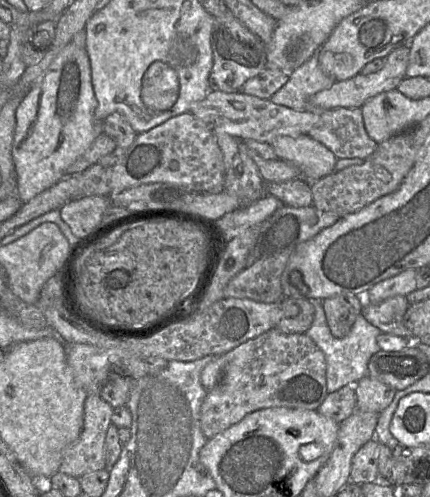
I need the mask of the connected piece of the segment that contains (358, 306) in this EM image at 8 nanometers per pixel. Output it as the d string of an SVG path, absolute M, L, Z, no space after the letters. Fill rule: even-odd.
M352 293L340 294L323 300L323 308L332 335L343 338L362 311L362 297Z

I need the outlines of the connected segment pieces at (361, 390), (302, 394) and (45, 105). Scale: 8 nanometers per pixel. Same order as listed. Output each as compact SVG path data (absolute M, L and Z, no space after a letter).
M368 376L356 385L356 410L381 414L393 401L397 390Z
M271 329L223 357L222 378L214 389L207 392L201 406L201 430L207 439L258 410L290 408L317 411L328 394L325 355L306 333Z
M70 42L24 96L16 110L11 152L16 169L17 194L22 204L65 177L68 168L103 132L103 122L95 117L97 105L87 51Z

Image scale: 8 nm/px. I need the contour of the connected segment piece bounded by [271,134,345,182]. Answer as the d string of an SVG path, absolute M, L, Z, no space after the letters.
M308 134L279 136L271 142L271 146L278 157L295 165L299 169L299 179L305 179L308 182L314 182L332 174L335 171L337 159L345 159L337 158L325 145L313 139Z

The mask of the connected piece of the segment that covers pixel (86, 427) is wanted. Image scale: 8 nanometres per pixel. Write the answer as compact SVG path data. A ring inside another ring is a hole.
M88 395L84 402L84 424L76 442L64 451L59 472L74 478L107 468L104 443L112 424L114 408L99 395Z

